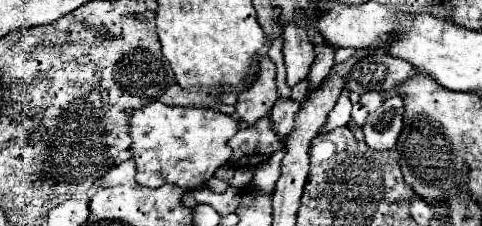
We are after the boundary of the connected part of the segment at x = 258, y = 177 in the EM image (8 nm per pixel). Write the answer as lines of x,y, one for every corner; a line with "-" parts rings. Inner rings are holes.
285,149
277,151
267,163
263,163
263,165
259,165
259,167
253,169
253,183
261,191
265,191
265,193
273,191
273,187
275,187
275,183
279,179
279,173
281,173
281,165
279,163
281,163
283,155
285,155

